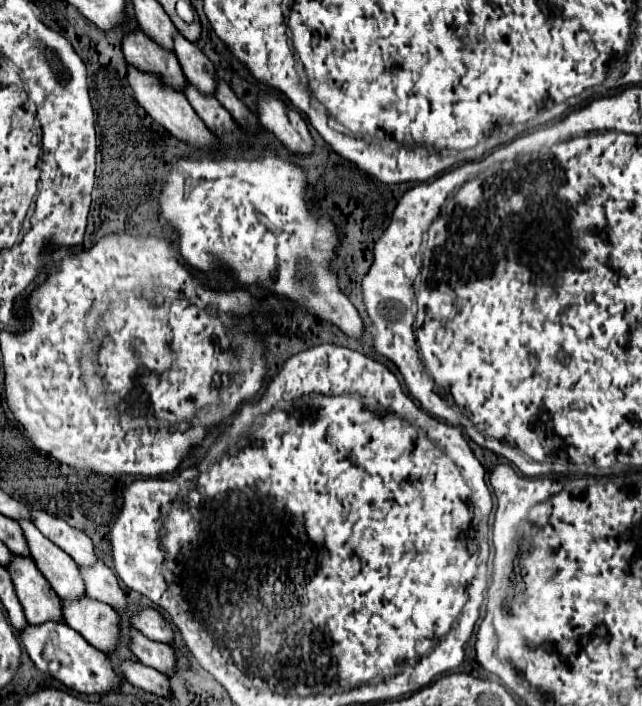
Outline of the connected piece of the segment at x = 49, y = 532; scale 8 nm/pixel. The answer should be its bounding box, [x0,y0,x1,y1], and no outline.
[29,508,95,566]

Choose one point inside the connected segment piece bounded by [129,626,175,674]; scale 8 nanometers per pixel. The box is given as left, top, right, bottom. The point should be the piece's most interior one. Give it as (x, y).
(160, 656)

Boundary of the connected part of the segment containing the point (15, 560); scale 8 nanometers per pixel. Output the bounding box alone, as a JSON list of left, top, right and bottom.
[7,554,63,624]

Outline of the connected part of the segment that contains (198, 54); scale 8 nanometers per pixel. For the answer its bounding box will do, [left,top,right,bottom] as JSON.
[173,32,215,92]

